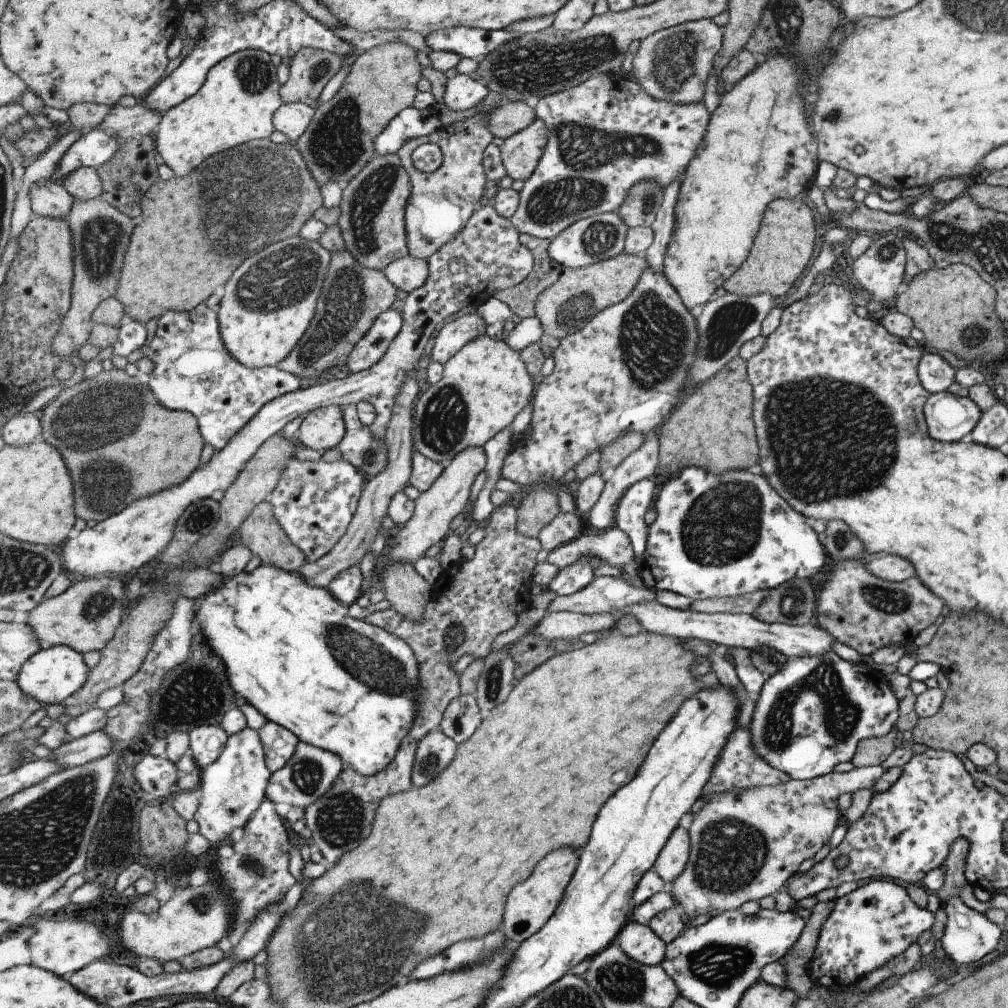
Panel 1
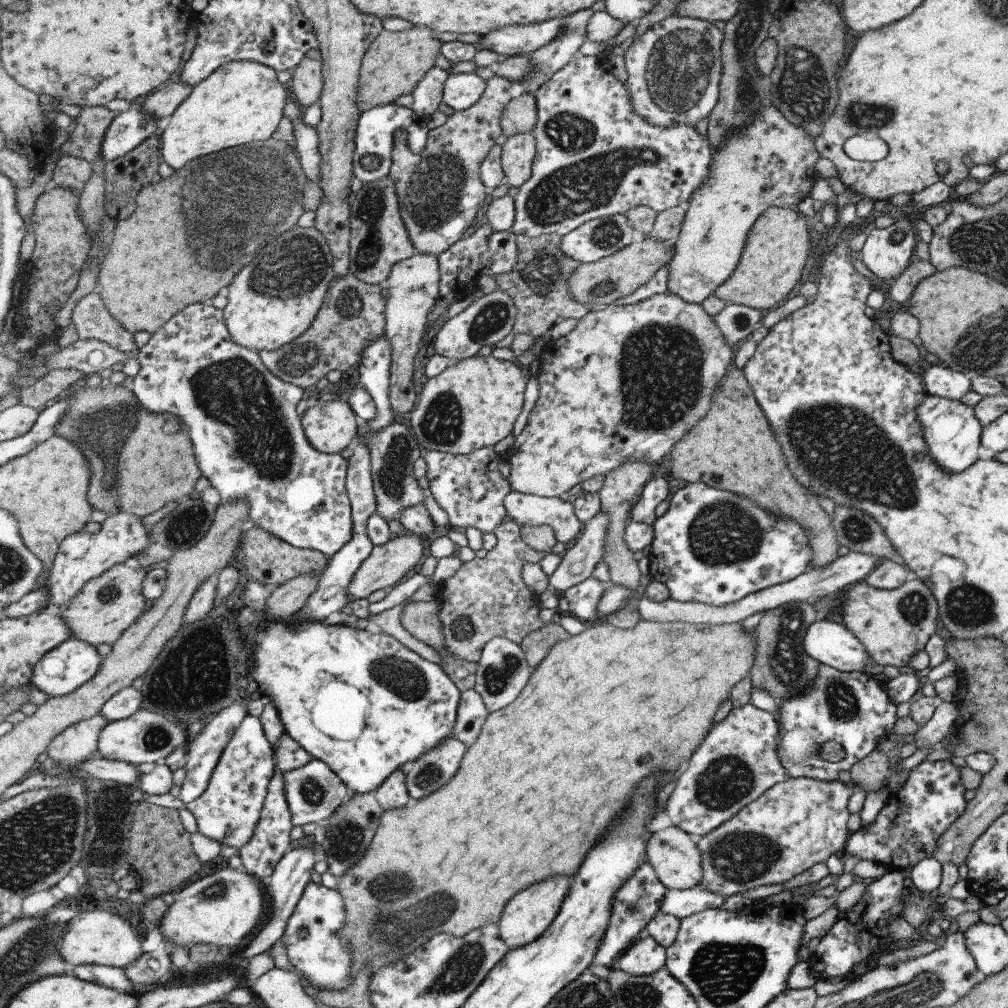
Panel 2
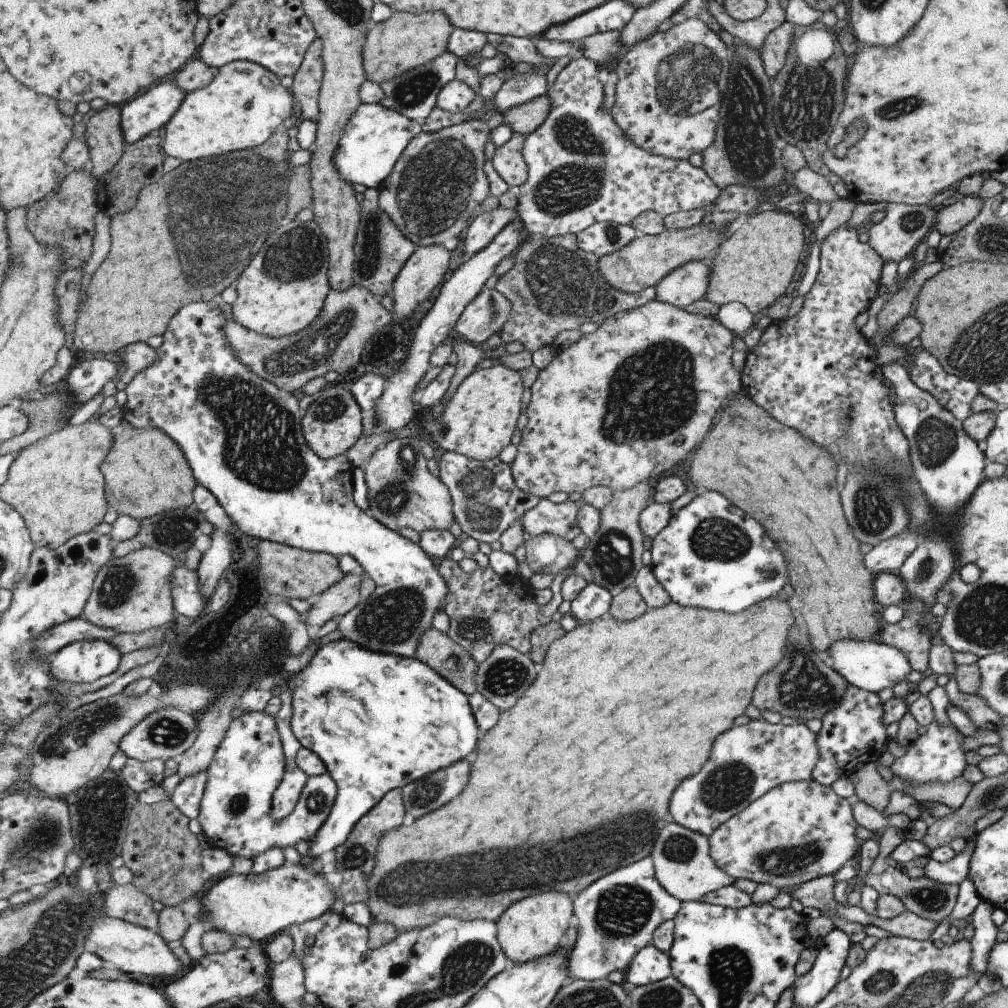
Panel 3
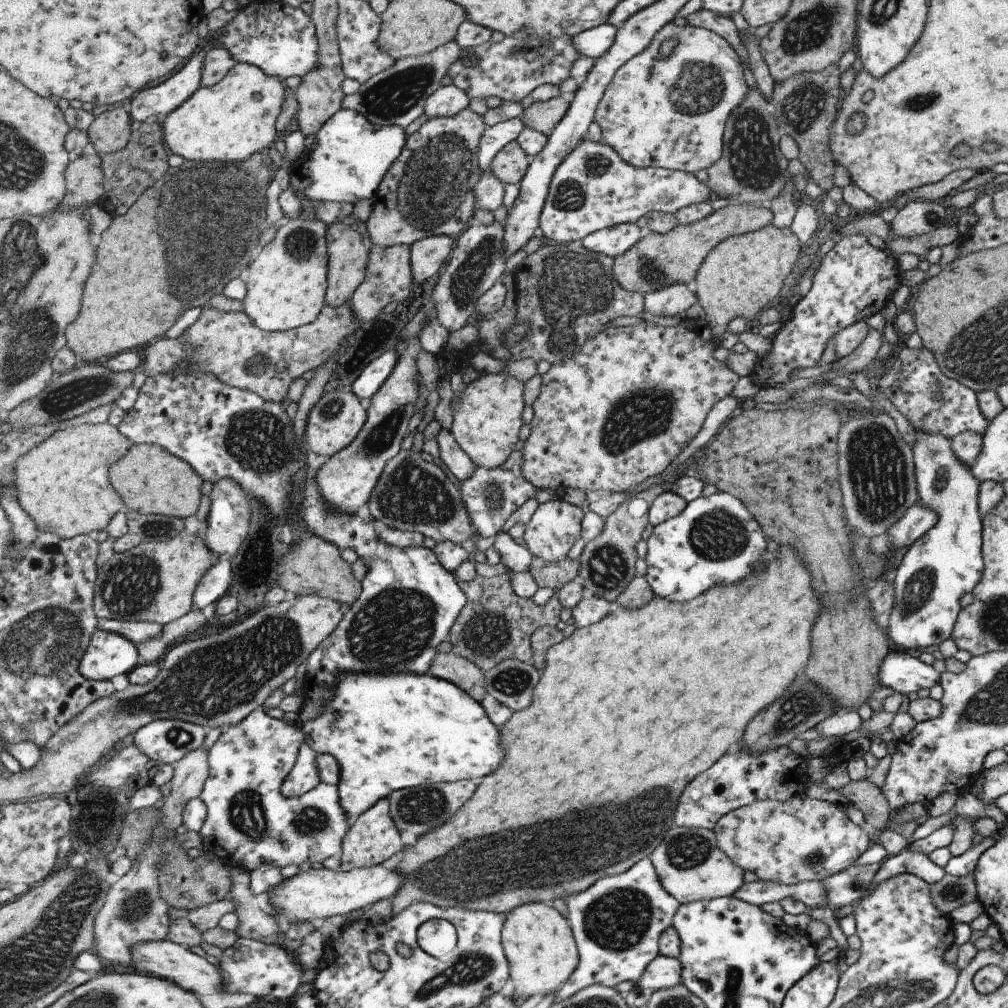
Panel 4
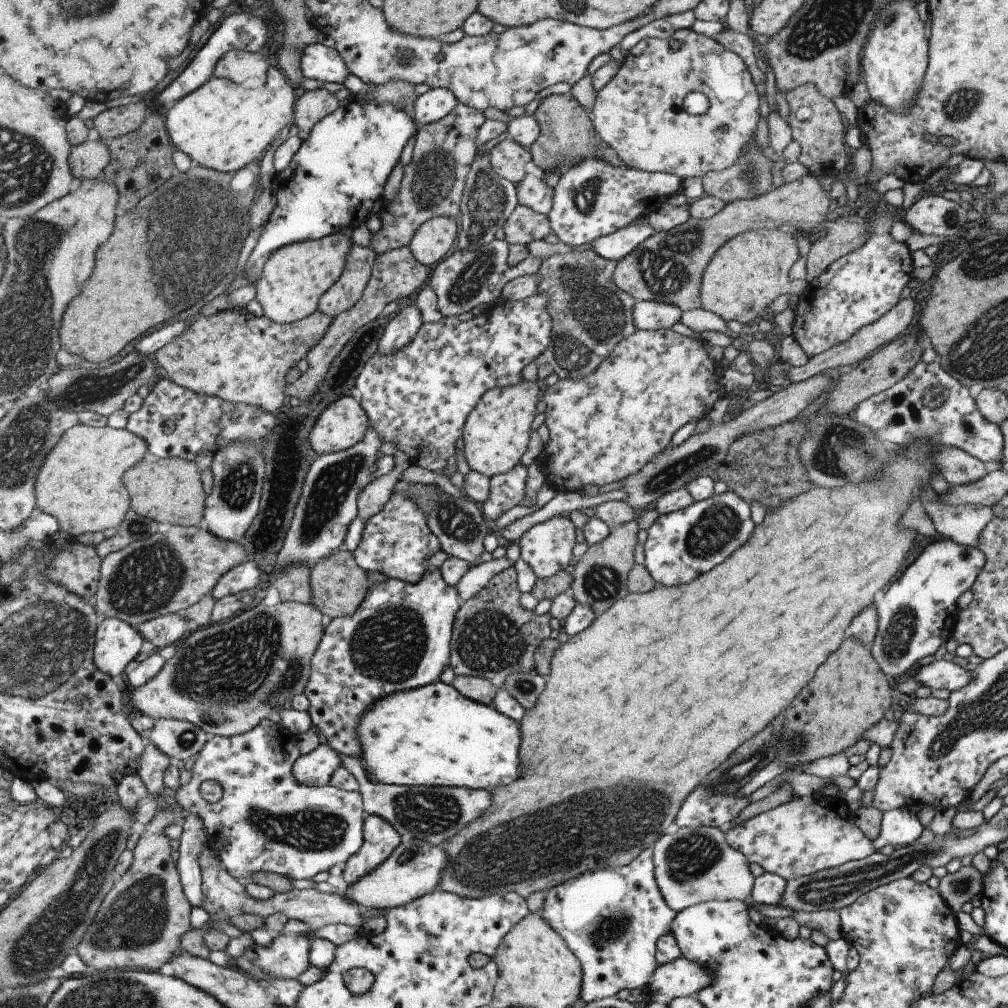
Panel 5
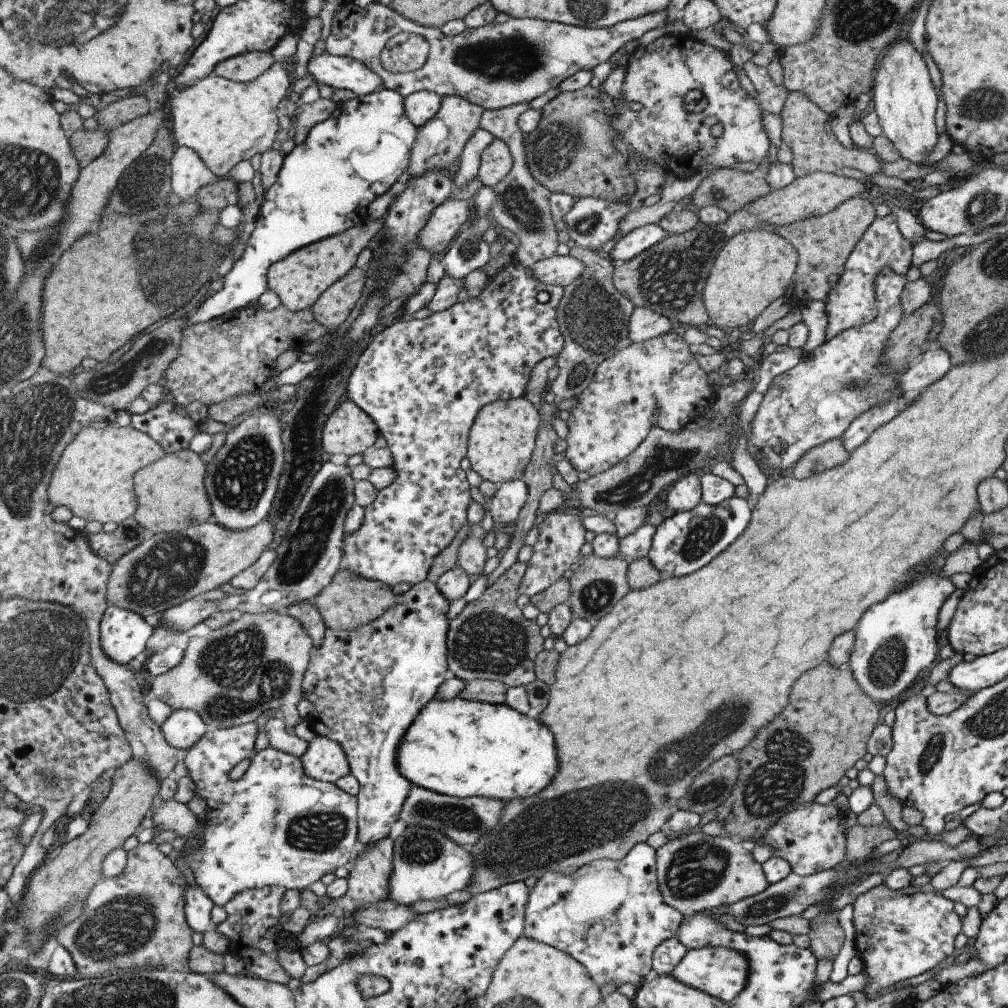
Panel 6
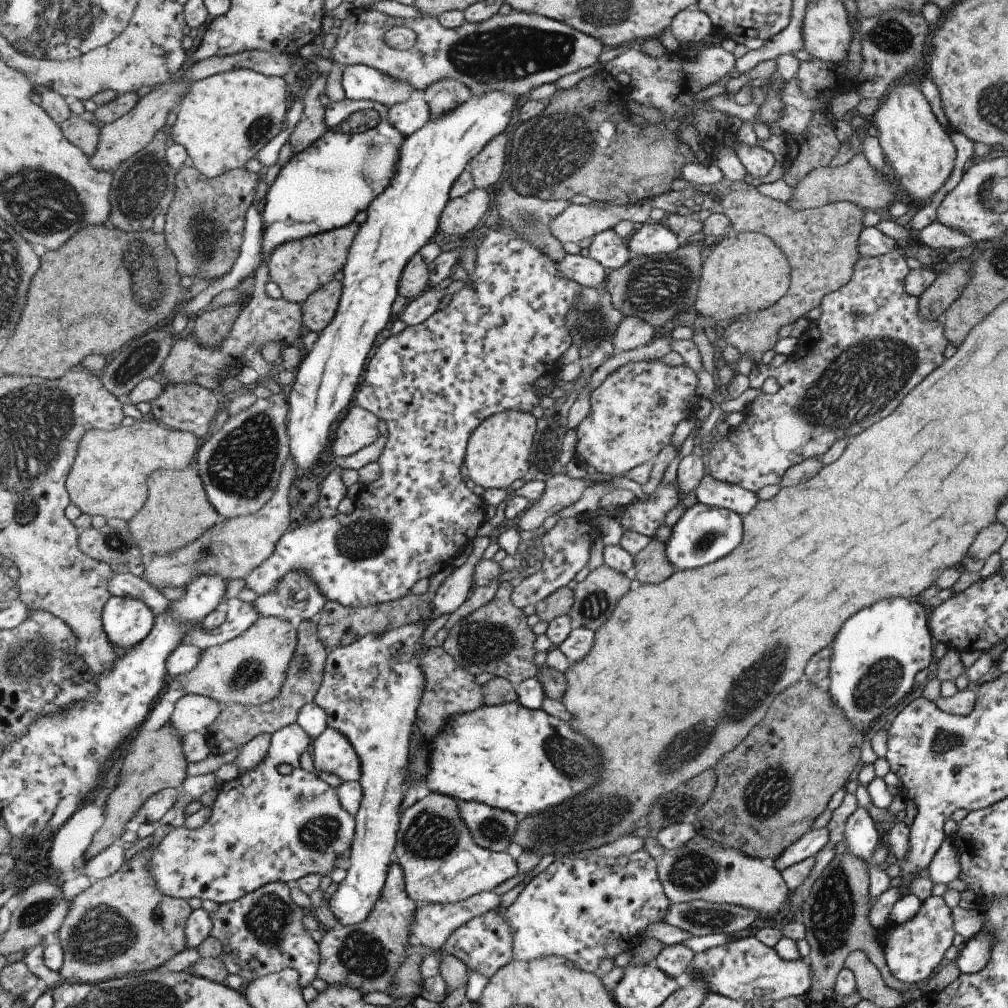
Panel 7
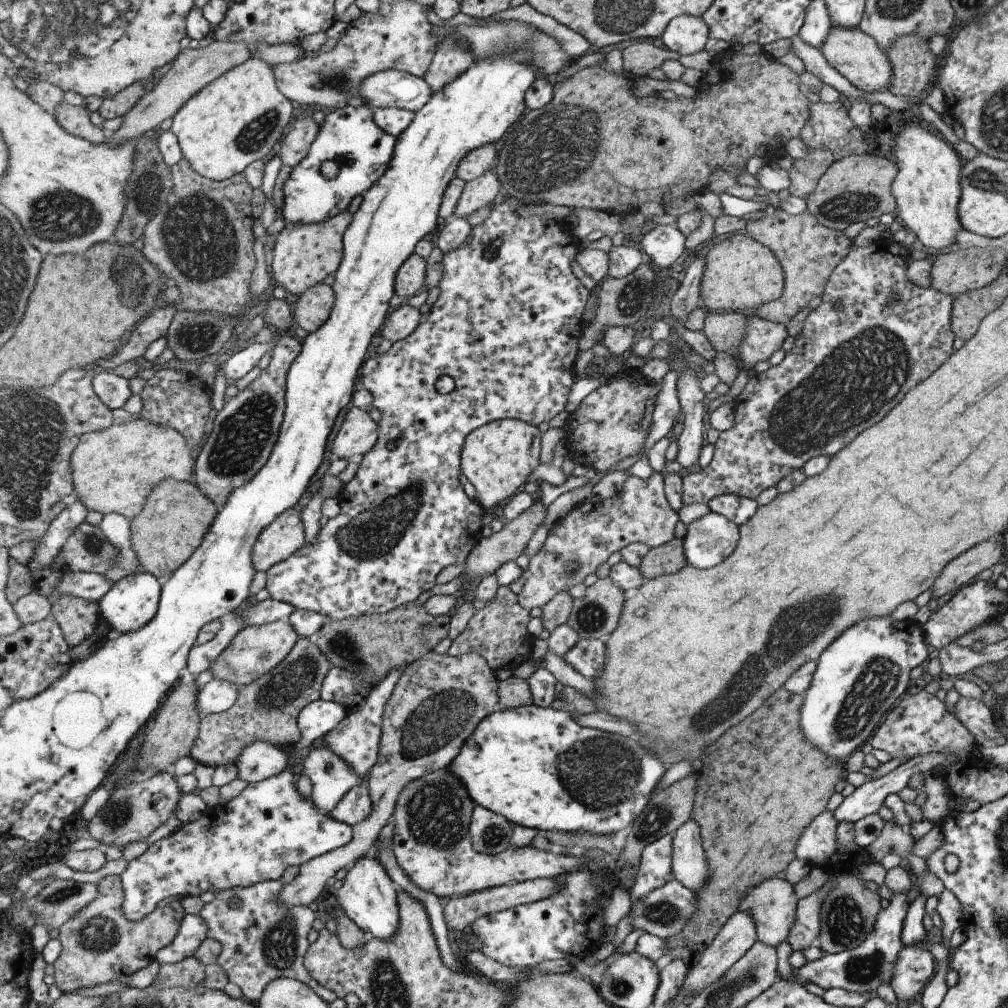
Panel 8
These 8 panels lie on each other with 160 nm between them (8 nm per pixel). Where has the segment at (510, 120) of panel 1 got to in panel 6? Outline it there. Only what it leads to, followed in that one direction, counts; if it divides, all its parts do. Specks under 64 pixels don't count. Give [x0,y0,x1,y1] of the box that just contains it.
[525,85,635,201]

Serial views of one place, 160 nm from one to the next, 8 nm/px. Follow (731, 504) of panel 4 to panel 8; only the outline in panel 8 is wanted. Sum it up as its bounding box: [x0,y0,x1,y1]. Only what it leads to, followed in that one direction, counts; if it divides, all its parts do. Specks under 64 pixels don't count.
[684,510,738,568]

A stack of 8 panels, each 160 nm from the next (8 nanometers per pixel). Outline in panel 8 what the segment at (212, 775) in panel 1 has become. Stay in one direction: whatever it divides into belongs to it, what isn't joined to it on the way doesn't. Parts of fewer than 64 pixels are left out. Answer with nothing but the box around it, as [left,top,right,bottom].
[121,745,354,921]

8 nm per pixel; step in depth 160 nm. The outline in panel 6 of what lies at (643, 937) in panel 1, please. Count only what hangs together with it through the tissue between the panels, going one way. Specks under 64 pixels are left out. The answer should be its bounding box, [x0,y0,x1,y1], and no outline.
[667,947,747,1006]

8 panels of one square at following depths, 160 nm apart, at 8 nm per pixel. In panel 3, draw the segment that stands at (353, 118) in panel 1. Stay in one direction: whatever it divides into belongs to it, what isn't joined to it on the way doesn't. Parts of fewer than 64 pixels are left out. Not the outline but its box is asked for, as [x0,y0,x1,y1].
[363,10,456,86]

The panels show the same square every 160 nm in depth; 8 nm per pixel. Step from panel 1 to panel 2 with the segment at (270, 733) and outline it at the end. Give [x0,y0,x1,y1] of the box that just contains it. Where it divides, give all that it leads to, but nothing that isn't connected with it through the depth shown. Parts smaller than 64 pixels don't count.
[273,733,313,773]

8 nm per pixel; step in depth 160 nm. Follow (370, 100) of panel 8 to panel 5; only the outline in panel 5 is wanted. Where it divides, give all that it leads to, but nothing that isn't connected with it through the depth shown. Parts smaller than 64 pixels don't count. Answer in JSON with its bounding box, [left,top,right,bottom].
[302,42,351,83]

